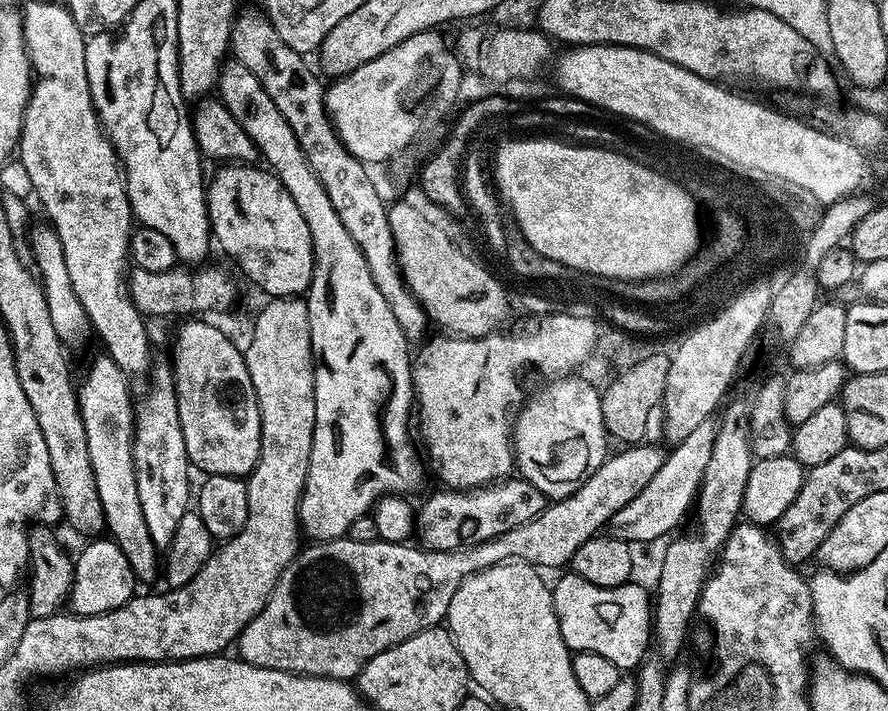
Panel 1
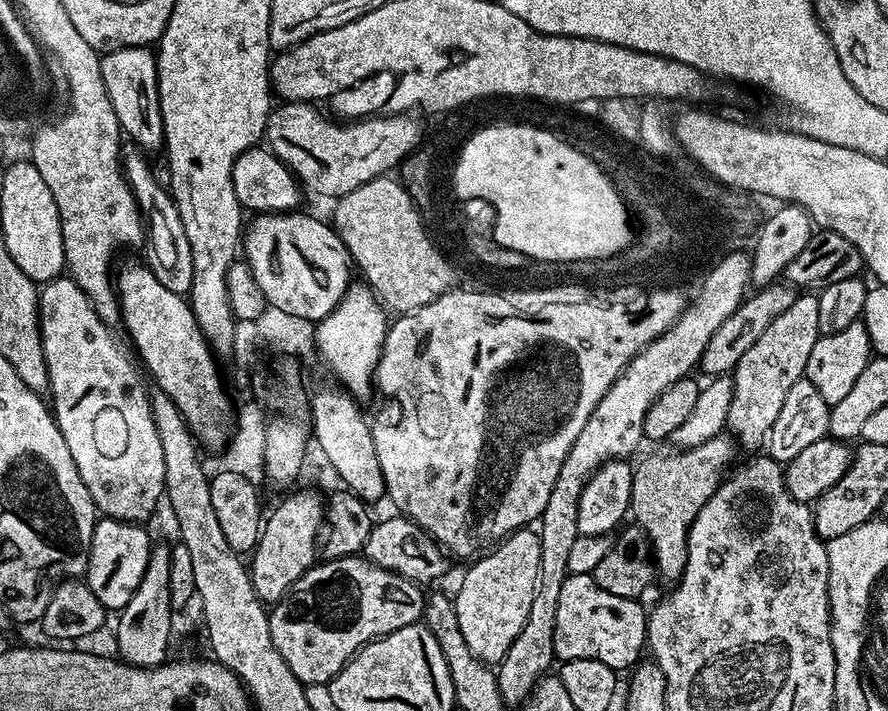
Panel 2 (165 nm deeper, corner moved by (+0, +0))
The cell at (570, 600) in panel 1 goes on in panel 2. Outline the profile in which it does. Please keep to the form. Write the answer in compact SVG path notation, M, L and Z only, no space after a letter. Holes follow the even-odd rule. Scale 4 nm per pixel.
M570 574L564 580L562 595L558 597L558 618L554 622L554 650L557 657L561 661L594 658L598 662L606 662L606 666L617 670L631 669L641 659L640 651L642 653L645 651L648 635L646 608L640 603L639 599L622 598L618 594L602 590L602 586L598 586L598 582L591 574L586 576Z

